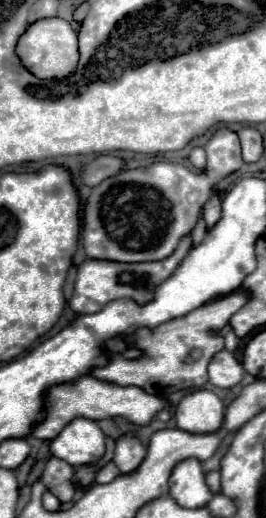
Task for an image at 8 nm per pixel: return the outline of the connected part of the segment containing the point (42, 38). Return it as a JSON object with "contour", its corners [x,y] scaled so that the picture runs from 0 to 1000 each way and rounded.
{"contour":[[[165,35],[105,50],[105,58],[68,77],[60,100],[90,127],[150,154],[256,151],[256,143],[278,143],[293,127],[293,66],[233,35]]]}

